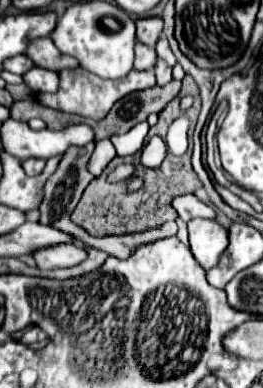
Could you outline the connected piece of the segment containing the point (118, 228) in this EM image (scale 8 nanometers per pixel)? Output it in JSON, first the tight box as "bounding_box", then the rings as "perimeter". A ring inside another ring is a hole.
{"bounding_box":[72,151,202,237],"perimeter":[[[186,151],[182,157],[176,157],[172,153],[168,153],[162,161],[160,167],[156,169],[144,169],[142,175],[142,181],[144,185],[138,189],[138,191],[128,191],[126,189],[126,181],[122,183],[108,183],[106,181],[106,171],[102,177],[98,179],[92,179],[92,183],[86,187],[86,191],[82,193],[82,199],[78,203],[78,207],[74,209],[72,213],[72,221],[76,225],[80,225],[82,229],[86,229],[88,233],[92,233],[94,237],[100,237],[100,235],[126,235],[126,233],[140,233],[140,231],[146,231],[146,229],[154,229],[154,227],[160,227],[162,223],[166,223],[168,219],[176,219],[176,211],[174,207],[170,205],[172,199],[176,195],[184,195],[184,193],[194,193],[196,189],[202,187],[198,175],[194,173],[192,165],[190,165],[190,155],[192,151]]]}

